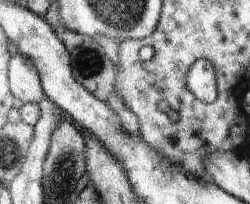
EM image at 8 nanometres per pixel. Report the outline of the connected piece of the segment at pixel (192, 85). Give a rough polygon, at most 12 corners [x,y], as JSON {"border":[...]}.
{"border":[[207,59],[187,71],[187,88],[203,103],[218,95],[215,71]]}

